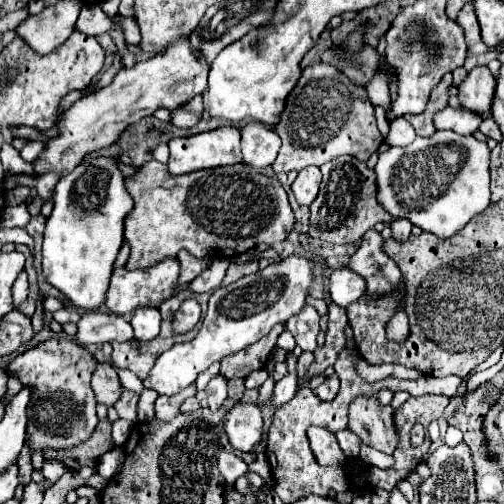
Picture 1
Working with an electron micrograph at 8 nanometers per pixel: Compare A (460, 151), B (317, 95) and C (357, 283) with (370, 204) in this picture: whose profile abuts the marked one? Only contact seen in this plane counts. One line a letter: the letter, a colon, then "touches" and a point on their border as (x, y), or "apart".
A: touches (379, 198)
B: touches (343, 155)
C: apart

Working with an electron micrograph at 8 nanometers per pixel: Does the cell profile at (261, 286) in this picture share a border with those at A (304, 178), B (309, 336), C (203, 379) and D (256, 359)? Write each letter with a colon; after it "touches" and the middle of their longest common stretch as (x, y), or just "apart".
A: apart
B: touches (296, 314)
C: touches (205, 369)
D: touches (257, 341)

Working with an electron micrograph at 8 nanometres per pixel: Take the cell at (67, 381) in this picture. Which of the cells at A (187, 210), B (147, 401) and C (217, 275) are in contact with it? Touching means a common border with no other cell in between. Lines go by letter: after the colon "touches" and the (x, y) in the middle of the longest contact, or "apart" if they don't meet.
A: apart
B: apart
C: apart

